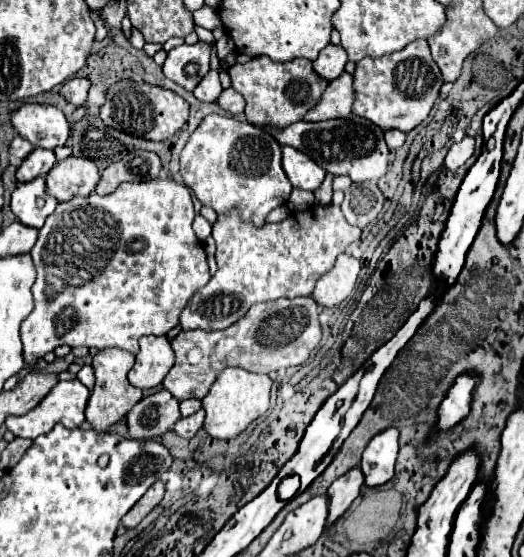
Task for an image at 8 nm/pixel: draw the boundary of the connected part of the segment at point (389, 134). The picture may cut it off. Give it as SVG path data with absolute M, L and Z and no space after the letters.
M386 131L384 137L386 137L386 143L388 143L390 151L402 147L404 141L406 141L406 133L402 133L402 131Z

